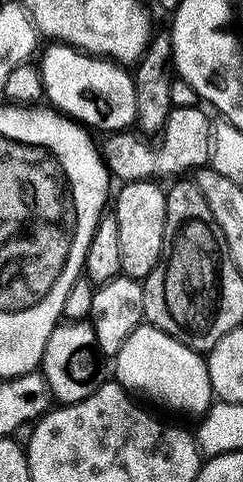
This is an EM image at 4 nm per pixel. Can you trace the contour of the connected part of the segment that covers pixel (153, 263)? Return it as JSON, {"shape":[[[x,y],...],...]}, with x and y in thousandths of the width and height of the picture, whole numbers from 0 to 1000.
{"shape":[[[539,373],[502,394],[481,394],[477,448],[494,463],[494,529],[502,566],[514,573],[597,585],[642,562],[658,529],[675,521],[675,463],[691,454],[687,394],[634,376]]]}

